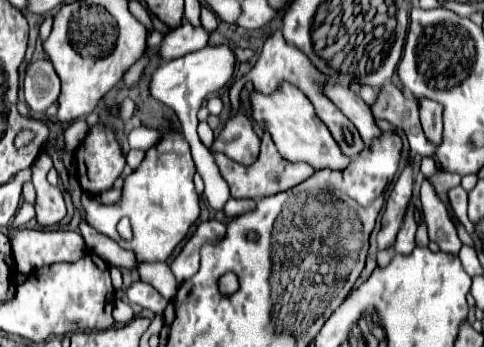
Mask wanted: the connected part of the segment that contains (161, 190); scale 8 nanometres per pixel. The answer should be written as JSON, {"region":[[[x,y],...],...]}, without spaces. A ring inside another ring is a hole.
{"region":[[[177,131],[163,133],[161,141],[147,149],[141,165],[125,177],[123,199],[119,205],[105,207],[89,193],[83,193],[83,207],[87,213],[87,223],[99,233],[117,241],[123,249],[137,255],[139,261],[167,261],[173,249],[183,241],[193,221],[199,217],[199,195],[193,187],[195,165],[191,159],[189,143]],[[121,217],[129,217],[133,239],[125,241],[117,233],[117,223]]]}

